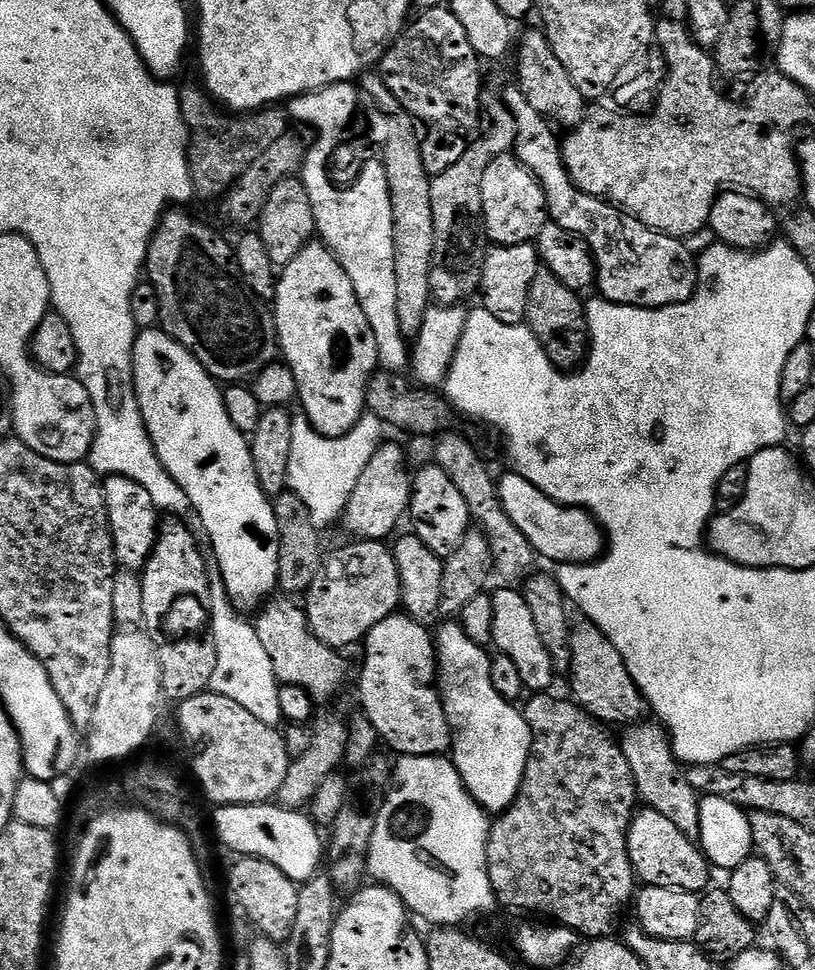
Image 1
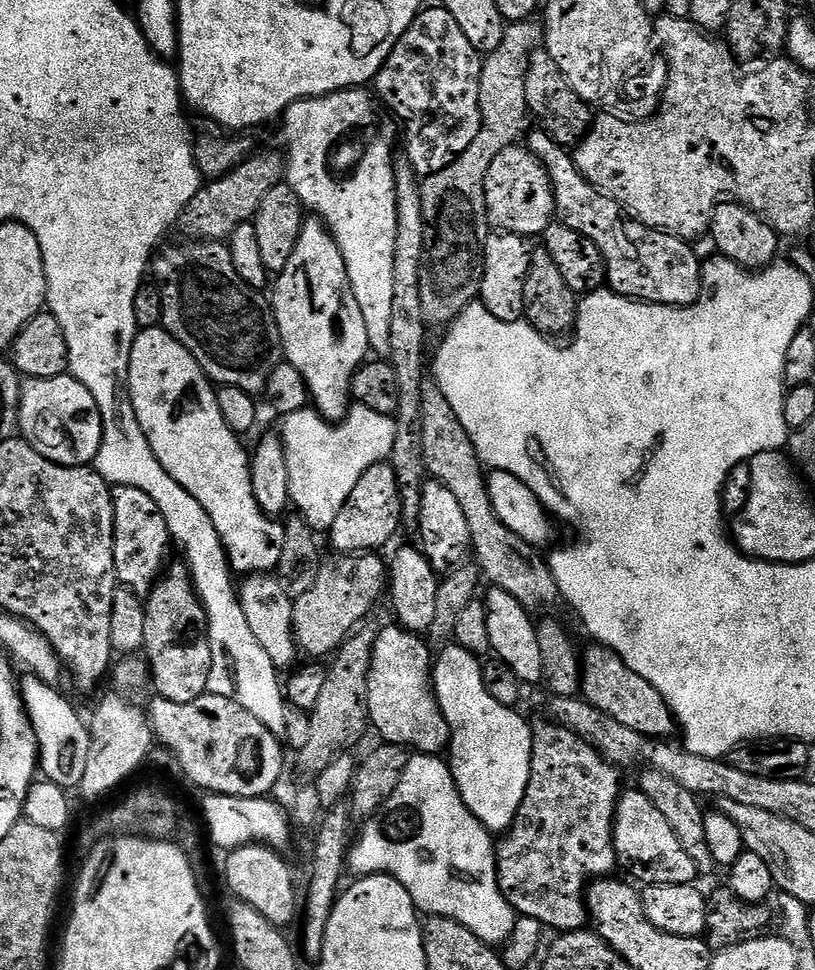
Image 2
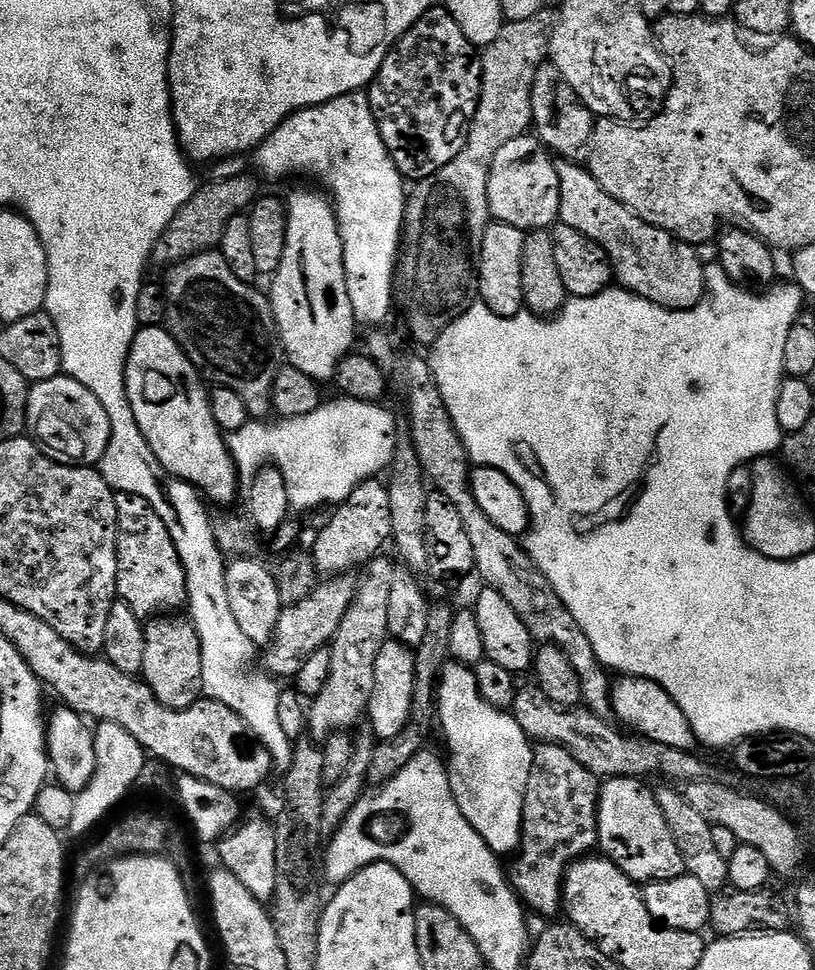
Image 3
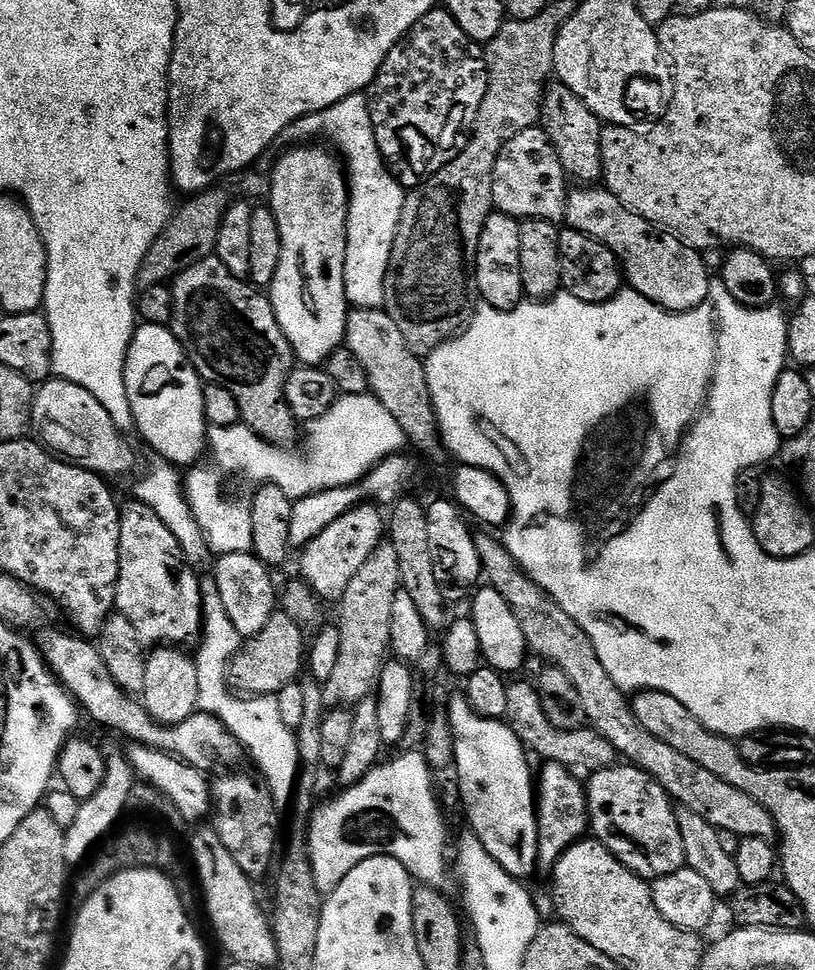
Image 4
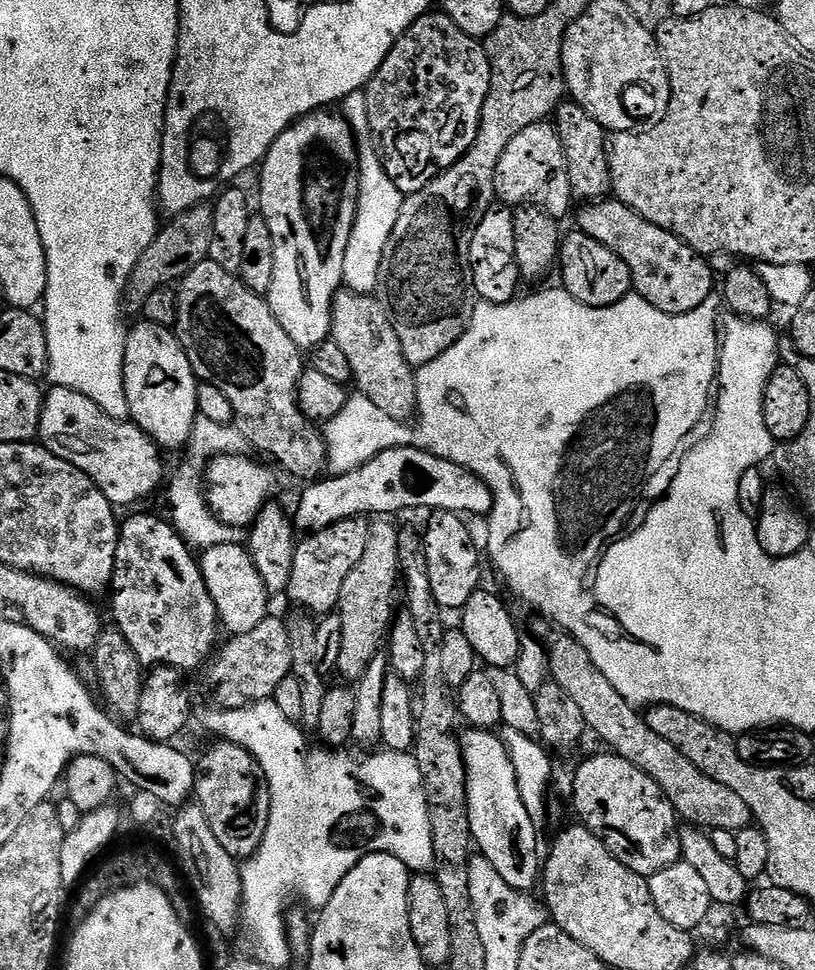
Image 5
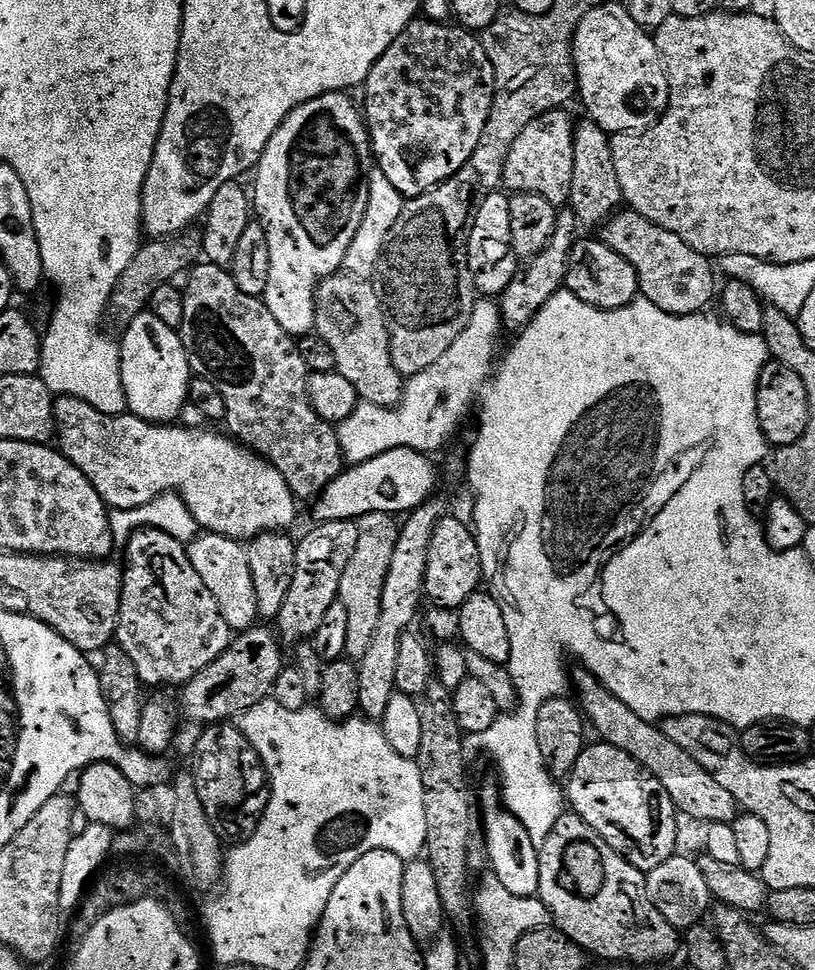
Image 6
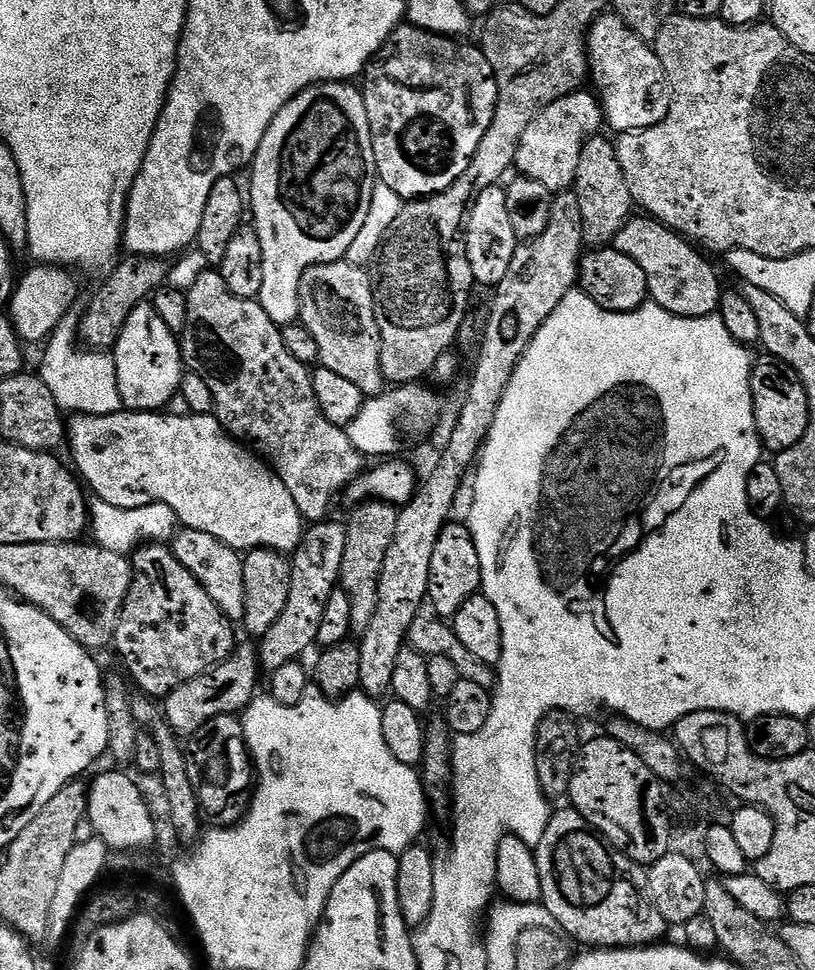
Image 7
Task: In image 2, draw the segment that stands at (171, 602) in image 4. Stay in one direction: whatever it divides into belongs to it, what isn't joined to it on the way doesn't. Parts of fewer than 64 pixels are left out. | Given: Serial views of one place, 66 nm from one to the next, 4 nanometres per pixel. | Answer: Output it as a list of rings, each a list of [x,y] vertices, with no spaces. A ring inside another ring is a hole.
[[[116,486],[112,488],[112,505],[114,506],[114,570],[116,579],[123,587],[135,592],[139,597],[147,597],[152,590],[152,585],[160,579],[166,568],[168,544],[170,537],[166,518],[162,518],[162,510],[145,494],[143,490],[134,490],[134,486]]]

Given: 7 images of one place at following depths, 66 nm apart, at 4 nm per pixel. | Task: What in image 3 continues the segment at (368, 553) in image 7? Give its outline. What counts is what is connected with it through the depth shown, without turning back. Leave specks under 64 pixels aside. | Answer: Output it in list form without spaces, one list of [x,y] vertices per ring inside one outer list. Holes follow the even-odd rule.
[[[377,558],[367,565],[368,578],[359,583],[355,602],[352,603],[346,618],[342,620],[342,626],[332,639],[330,645],[332,653],[330,678],[326,678],[326,686],[322,686],[322,690],[314,697],[308,708],[308,732],[313,741],[324,742],[329,736],[343,733],[345,730],[352,730],[352,727],[360,719],[363,721],[367,717],[368,707],[372,701],[374,686],[376,685],[375,666],[382,646],[388,643],[390,639],[388,634],[388,627],[390,626],[390,588],[394,586],[394,578],[398,571],[397,565],[394,566],[390,561],[384,559]]]

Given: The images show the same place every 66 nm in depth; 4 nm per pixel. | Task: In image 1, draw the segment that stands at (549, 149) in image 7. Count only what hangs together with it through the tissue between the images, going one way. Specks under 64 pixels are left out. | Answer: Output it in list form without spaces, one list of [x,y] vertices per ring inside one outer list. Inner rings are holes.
[[[514,154],[499,156],[490,162],[482,178],[484,234],[493,245],[531,244],[542,226],[550,223],[546,194],[534,174]]]

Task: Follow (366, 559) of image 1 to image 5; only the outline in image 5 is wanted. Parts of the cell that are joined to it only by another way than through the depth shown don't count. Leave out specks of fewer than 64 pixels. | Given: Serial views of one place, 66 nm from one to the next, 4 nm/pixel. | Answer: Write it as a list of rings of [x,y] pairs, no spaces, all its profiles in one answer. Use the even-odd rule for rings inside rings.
[[[269,614],[265,620],[258,622],[250,634],[231,637],[227,642],[229,644],[225,648],[223,645],[215,653],[207,669],[208,692],[217,709],[247,708],[260,700],[270,700],[282,678],[292,675],[288,626],[276,614]]]

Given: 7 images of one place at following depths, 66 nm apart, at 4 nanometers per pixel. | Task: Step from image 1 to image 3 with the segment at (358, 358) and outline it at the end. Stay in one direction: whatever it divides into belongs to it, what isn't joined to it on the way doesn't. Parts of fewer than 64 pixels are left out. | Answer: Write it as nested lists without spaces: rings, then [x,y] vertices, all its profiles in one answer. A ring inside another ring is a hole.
[[[296,192],[292,197],[287,197],[286,254],[282,256],[282,266],[270,280],[272,313],[276,316],[276,325],[280,331],[280,340],[284,343],[287,363],[302,370],[302,374],[310,374],[312,378],[321,382],[327,382],[328,379],[331,381],[337,375],[342,361],[357,347],[356,328],[358,329],[354,306],[350,306],[340,222],[333,201],[325,196],[320,192]]]

